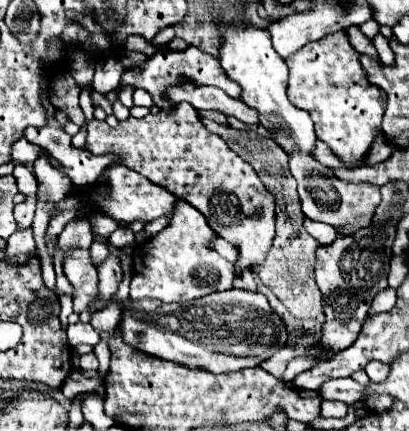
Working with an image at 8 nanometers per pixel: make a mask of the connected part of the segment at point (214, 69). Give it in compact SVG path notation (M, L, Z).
M187 47L185 51L159 51L147 63L143 63L141 67L133 67L133 69L125 71L125 75L121 79L121 85L145 87L153 95L155 105L159 109L163 109L165 113L171 113L173 105L167 101L167 93L169 93L171 87L183 87L185 81L195 85L195 87L201 87L201 85L219 87L233 99L239 99L239 95L241 95L241 87L237 87L237 83L233 83L225 75L225 71L221 71L221 65L219 65L217 57L211 55L211 53L205 53L205 51L197 49L197 47Z

